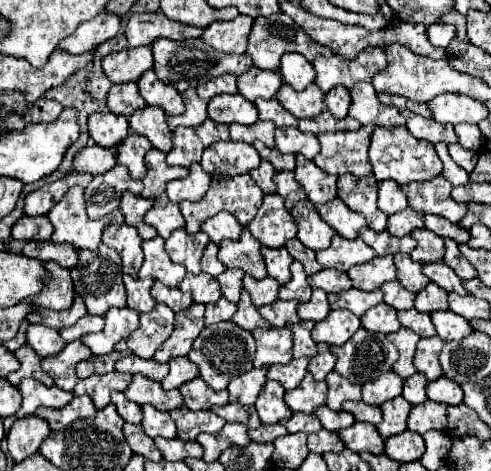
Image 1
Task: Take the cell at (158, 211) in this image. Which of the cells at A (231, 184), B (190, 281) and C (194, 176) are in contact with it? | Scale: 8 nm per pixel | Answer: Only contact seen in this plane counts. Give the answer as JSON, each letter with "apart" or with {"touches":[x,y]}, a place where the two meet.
{"A":{"touches":[182,215]},"B":"apart","C":{"touches":[171,200]}}

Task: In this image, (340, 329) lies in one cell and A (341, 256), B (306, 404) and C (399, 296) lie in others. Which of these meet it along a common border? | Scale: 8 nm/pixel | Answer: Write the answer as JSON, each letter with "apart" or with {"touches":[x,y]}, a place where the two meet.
{"A":"apart","B":"apart","C":"apart"}

